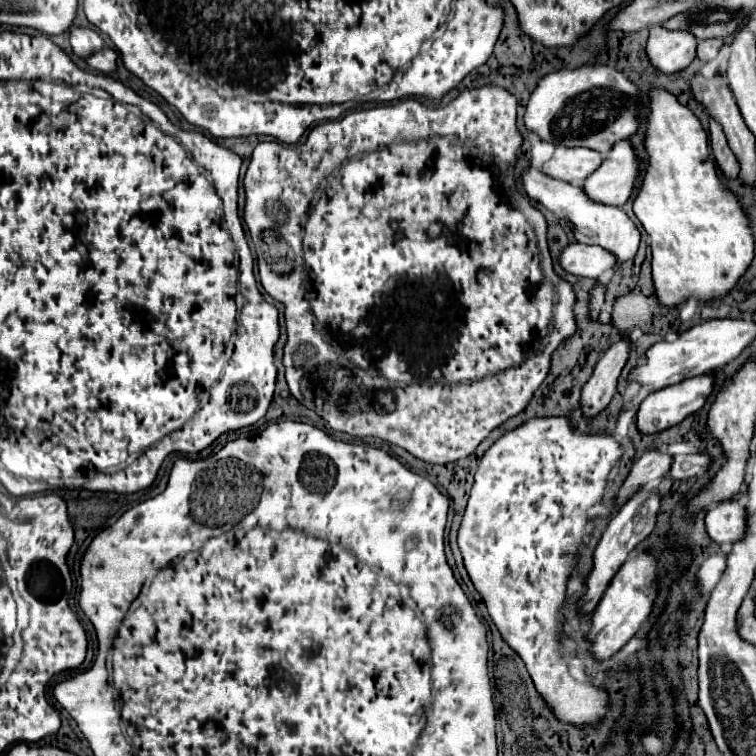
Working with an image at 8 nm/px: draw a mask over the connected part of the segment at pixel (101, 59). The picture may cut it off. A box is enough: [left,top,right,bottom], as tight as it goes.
[87,47,117,75]

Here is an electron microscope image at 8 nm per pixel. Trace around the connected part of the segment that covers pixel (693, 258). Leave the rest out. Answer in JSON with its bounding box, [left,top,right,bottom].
[633,89,755,309]

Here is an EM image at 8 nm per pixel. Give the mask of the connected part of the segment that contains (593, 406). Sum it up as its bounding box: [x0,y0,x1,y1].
[581,335,631,417]

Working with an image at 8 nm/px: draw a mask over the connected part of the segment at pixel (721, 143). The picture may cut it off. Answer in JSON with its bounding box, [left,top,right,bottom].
[709,119,739,177]

